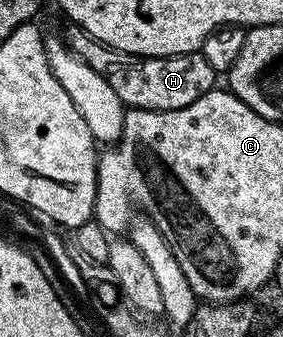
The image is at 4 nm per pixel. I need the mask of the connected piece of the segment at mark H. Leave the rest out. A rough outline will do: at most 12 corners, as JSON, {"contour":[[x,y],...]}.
{"contour":[[78,25],[62,40],[128,109],[178,111],[217,88],[203,52],[136,57]]}

